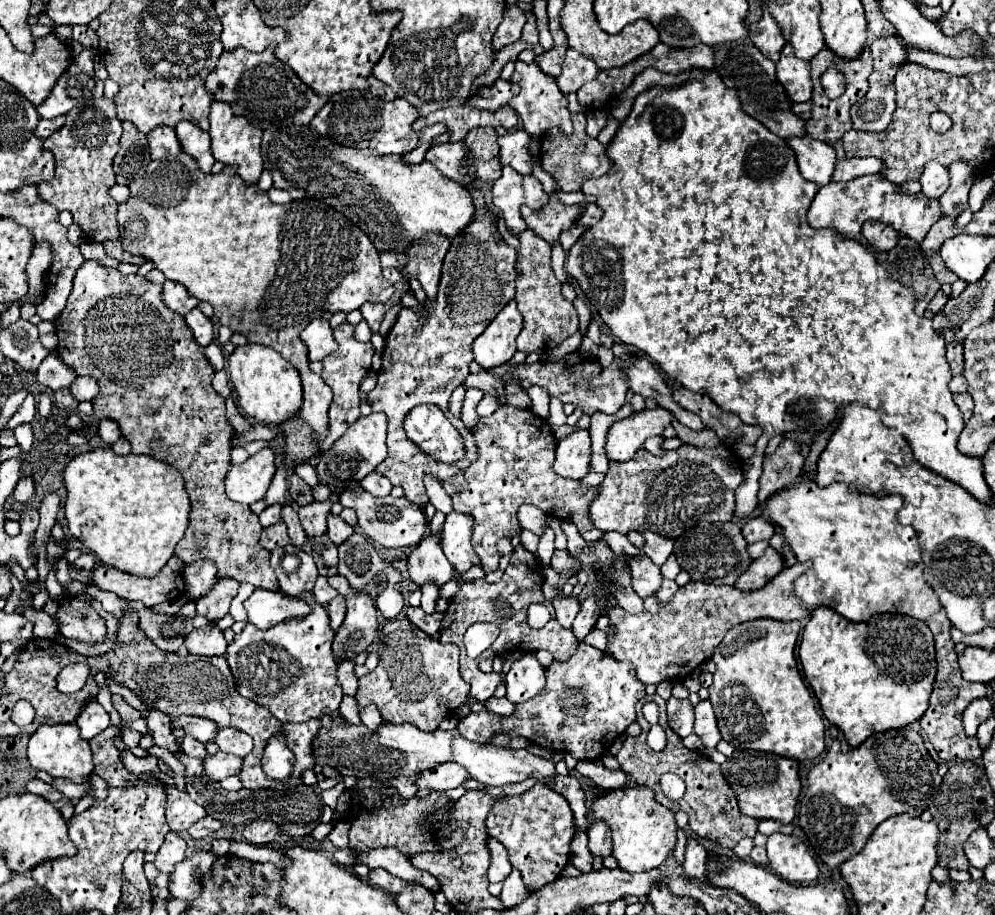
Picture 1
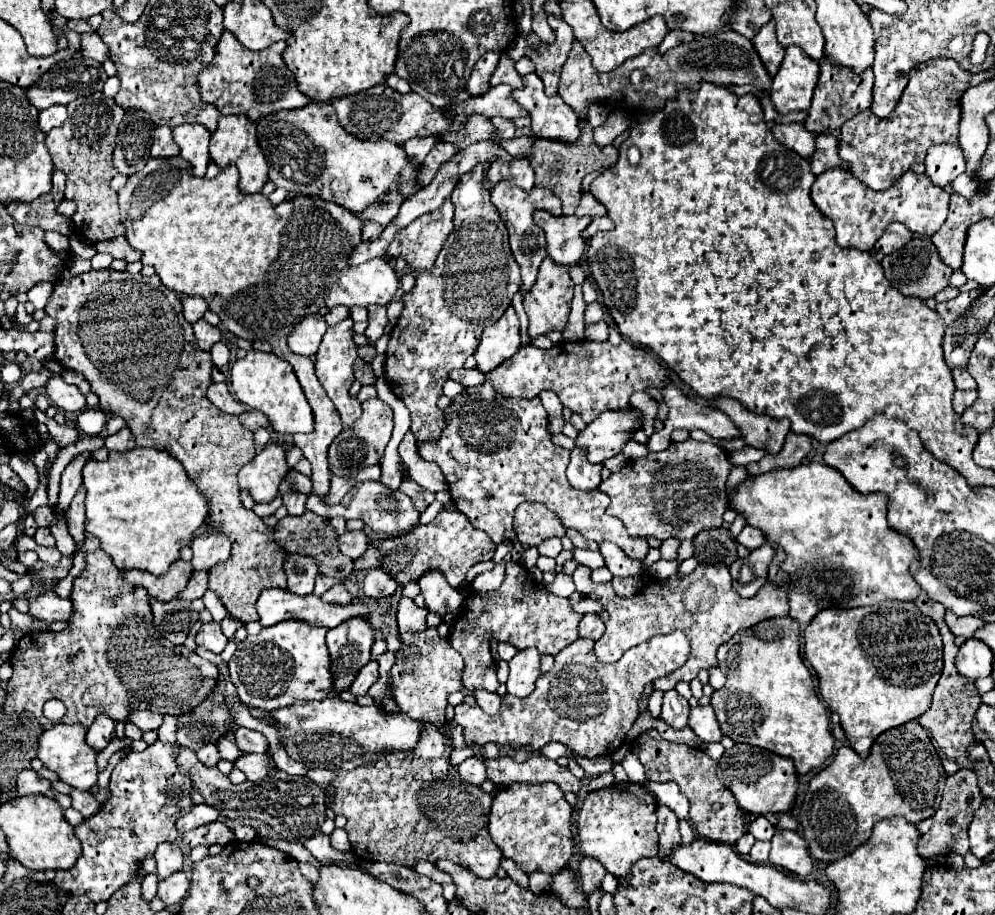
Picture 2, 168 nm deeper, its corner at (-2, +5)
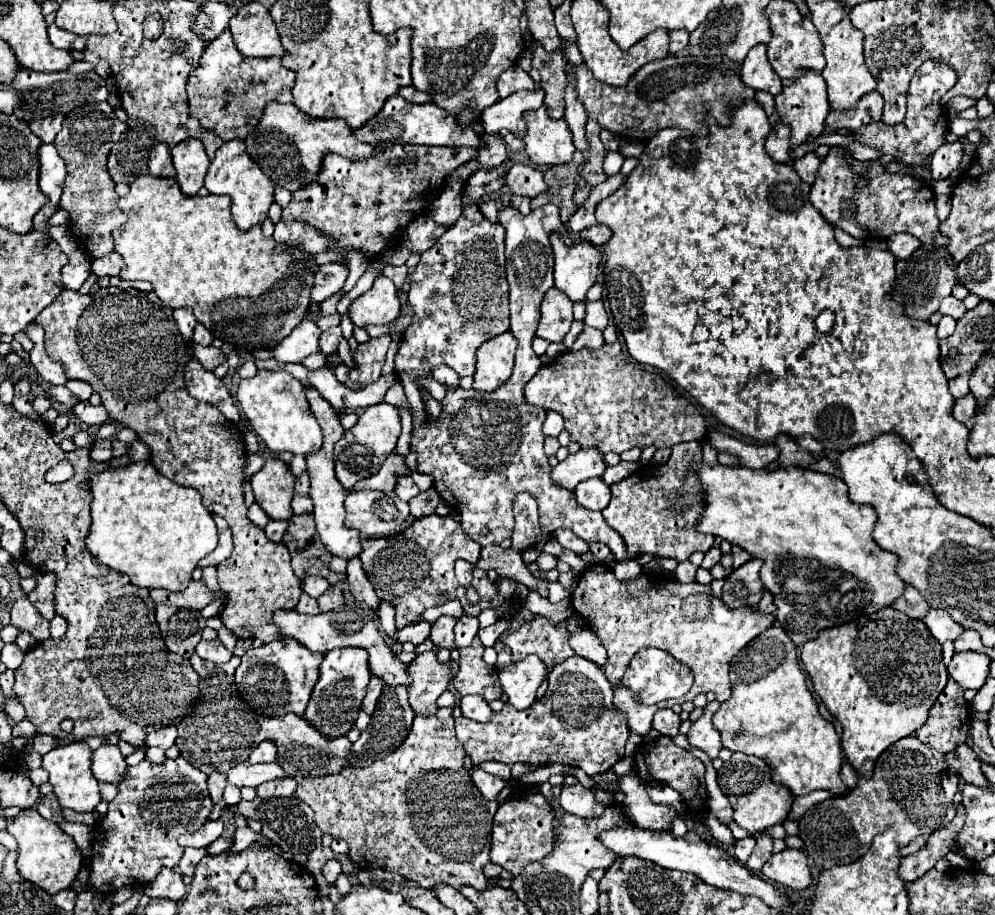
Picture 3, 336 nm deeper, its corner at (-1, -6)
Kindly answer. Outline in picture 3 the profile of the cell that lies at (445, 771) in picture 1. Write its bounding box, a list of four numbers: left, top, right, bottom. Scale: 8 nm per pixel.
[472,769,504,799]

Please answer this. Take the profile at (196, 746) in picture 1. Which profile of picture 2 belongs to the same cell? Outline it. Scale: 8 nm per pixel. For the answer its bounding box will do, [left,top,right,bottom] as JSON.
[197,744,219,766]

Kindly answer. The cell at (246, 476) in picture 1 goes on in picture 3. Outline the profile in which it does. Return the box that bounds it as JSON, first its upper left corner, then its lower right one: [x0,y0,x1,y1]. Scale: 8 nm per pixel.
[250,461,294,521]

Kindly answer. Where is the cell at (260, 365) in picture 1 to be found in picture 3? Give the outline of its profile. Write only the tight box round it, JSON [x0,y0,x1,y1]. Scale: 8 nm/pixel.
[238,369,322,457]

